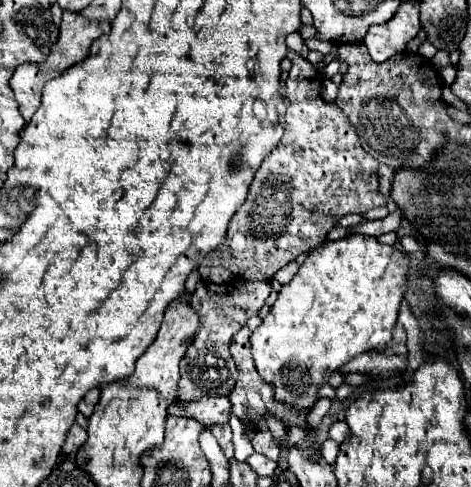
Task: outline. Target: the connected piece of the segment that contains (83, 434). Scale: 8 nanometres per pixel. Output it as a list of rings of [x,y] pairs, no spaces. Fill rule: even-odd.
[[[73,425],[73,427],[69,429],[69,433],[67,433],[67,441],[65,441],[65,445],[63,445],[63,453],[65,453],[67,457],[73,457],[73,455],[77,453],[77,449],[83,445],[85,439],[87,439],[87,431],[81,429],[79,425]]]

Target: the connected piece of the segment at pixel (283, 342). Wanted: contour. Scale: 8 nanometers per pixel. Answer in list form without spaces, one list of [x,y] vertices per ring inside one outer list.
[[[361,233],[349,235],[339,241],[327,241],[313,249],[305,263],[299,267],[291,283],[283,285],[269,315],[251,335],[251,349],[257,373],[261,379],[273,383],[275,397],[291,403],[299,409],[313,407],[317,401],[317,389],[325,383],[331,371],[337,371],[353,355],[383,349],[391,339],[393,325],[399,317],[403,293],[409,287],[409,257],[393,245],[381,245],[377,237]]]

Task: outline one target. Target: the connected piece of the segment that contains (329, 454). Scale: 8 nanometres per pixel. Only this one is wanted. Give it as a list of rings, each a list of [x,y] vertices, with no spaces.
[[[327,439],[327,441],[323,443],[323,447],[321,447],[321,453],[323,453],[323,459],[325,459],[329,465],[333,465],[335,459],[337,459],[337,453],[339,453],[339,443]]]

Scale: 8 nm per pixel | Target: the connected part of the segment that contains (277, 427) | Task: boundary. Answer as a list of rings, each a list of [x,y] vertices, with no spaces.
[[[265,415],[265,420],[268,424],[269,430],[272,433],[273,438],[279,441],[281,436],[284,434],[284,425],[273,415]]]

